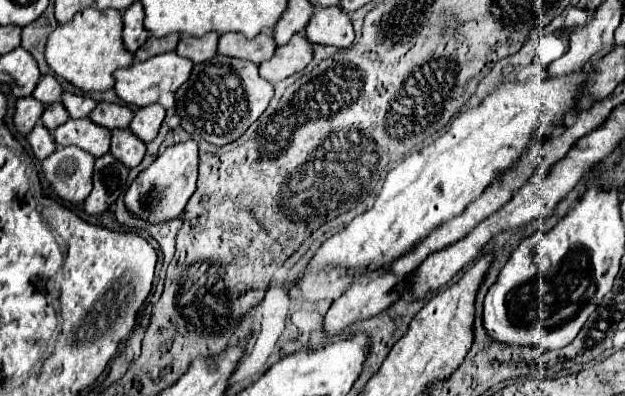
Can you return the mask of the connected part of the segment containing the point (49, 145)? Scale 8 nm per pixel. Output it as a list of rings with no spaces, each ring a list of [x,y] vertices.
[[[42,124],[34,126],[32,132],[30,132],[26,138],[28,138],[28,142],[30,142],[36,158],[40,158],[40,160],[44,160],[46,156],[50,156],[50,154],[56,150],[52,132],[50,132],[46,126],[42,126]]]

